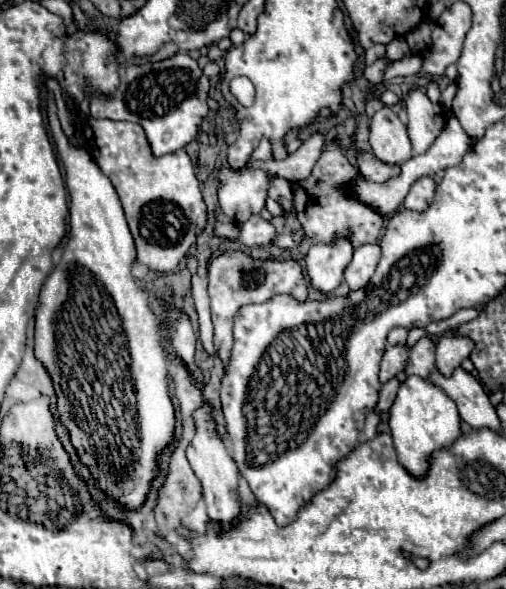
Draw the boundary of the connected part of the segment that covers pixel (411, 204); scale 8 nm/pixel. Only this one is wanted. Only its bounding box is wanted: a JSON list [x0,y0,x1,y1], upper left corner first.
[403,177,437,211]

